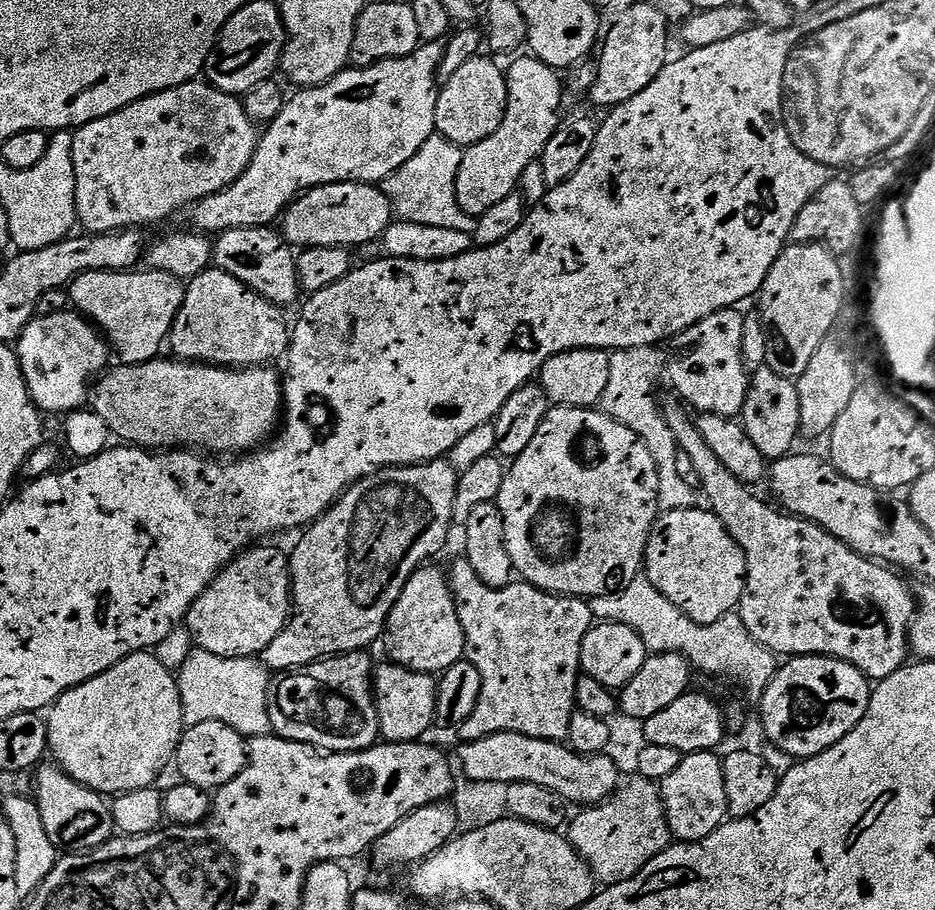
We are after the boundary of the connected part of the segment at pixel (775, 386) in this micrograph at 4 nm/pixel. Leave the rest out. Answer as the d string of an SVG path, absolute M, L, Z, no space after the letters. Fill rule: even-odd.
M768 365L755 369L750 380L747 400L740 415L744 430L766 460L779 460L795 449L793 446L802 430L796 383L791 377L778 374Z

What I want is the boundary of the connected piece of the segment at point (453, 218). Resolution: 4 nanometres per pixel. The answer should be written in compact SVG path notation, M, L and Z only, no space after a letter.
M434 134L394 174L390 174L382 182L382 191L392 203L393 213L406 223L421 223L425 226L440 226L443 229L462 230L475 233L477 217L469 216L460 208L456 183L458 170L462 166L464 149L459 148L442 135Z

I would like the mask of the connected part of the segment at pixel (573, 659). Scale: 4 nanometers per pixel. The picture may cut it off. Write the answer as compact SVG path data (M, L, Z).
M467 558L459 559L453 562L452 572L450 568L452 593L464 631L466 659L478 666L478 674L482 674L482 694L478 706L474 706L474 714L462 722L458 729L459 739L467 742L499 732L513 732L526 734L530 738L567 741L572 716L578 711L576 683L582 675L582 638L586 638L594 623L591 603L584 598L543 592L527 582L491 588L478 578L478 574L474 574Z

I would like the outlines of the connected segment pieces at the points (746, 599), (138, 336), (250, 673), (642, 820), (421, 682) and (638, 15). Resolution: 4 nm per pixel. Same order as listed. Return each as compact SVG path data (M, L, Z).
M669 394L659 403L666 423L677 440L679 451L688 454L690 462L694 462L703 499L708 499L707 507L719 518L722 526L726 526L734 542L738 542L744 552L748 567L748 584L744 587L744 597L740 599L738 615L753 638L784 658L834 656L837 660L844 660L855 666L872 682L884 680L909 663L910 629L918 611L918 604L914 599L914 592L904 585L905 577L883 563L867 556L859 556L849 544L842 543L822 526L802 520L779 507L771 508L762 497L752 493L755 491L749 485L730 474L726 466L722 466L718 454L710 450L709 443L702 436L702 430L693 413L679 396Z
M149 269L148 272L140 272L141 270L129 270L127 272L112 272L112 271L87 271L86 274L78 275L69 284L68 293L71 305L81 314L84 315L95 327L101 330L113 351L119 354L119 361L125 364L147 364L149 361L157 359L161 355L161 348L167 343L171 335L172 326L177 318L178 310L181 309L182 302L185 300L185 283L177 276L170 274L168 271L158 271Z
M196 648L186 658L186 666L178 673L182 714L185 725L198 722L226 722L246 738L266 736L272 732L268 706L270 703L269 669L256 658L218 658Z
M635 779L617 788L603 803L585 807L581 811L584 813L577 820L575 817L571 821L566 832L568 839L576 847L578 855L588 863L593 876L604 886L634 878L634 874L642 871L655 856L665 852L673 839L672 831L668 828L668 819L664 813L664 799L660 797L659 787L651 780Z
M384 662L374 672L376 709L380 719L380 735L394 744L410 744L425 739L436 723L436 692L438 680L426 672L412 672L400 664Z
M640 2L633 8L628 8L616 21L612 24L612 29L607 29L606 35L602 40L602 48L604 44L604 53L600 56L600 66L596 70L596 80L590 89L590 97L603 110L611 110L617 104L624 104L628 100L634 98L634 94L642 94L642 90L646 90L646 86L650 86L650 82L654 82L654 78L669 63L668 56L668 28L670 22L658 10L654 10L654 6L650 6L646 2Z

